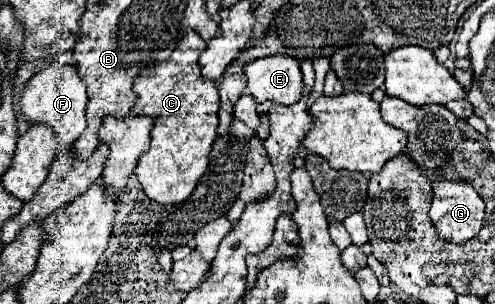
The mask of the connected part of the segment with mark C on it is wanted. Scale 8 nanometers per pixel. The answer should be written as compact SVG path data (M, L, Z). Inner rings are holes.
M188 30L182 42L176 46L172 56L164 64L156 64L142 72L136 78L134 92L138 94L138 100L132 108L134 114L148 114L154 118L154 128L152 128L152 142L150 150L144 152L136 164L134 174L138 176L142 190L146 192L148 198L156 200L158 204L180 204L184 202L204 176L208 168L208 154L212 150L212 144L216 140L216 128L218 128L218 88L212 80L204 78L198 68L198 58L202 50L206 48L206 42L194 32Z

